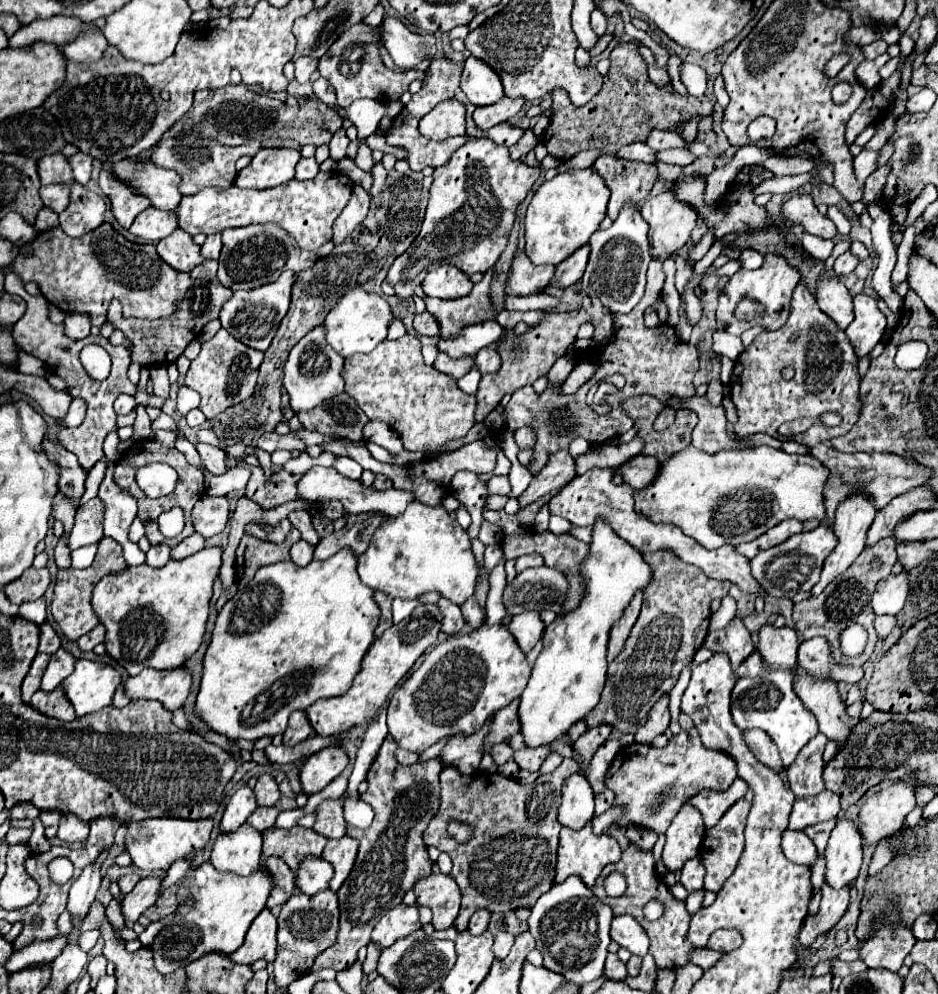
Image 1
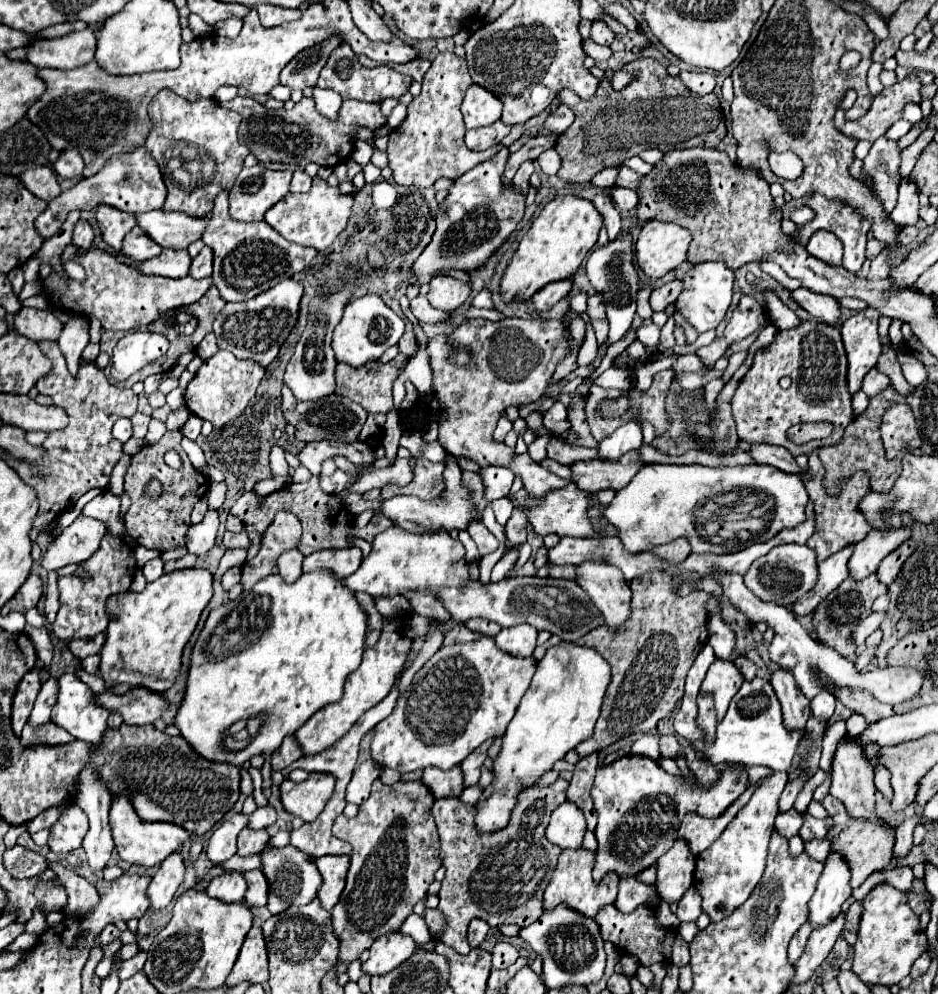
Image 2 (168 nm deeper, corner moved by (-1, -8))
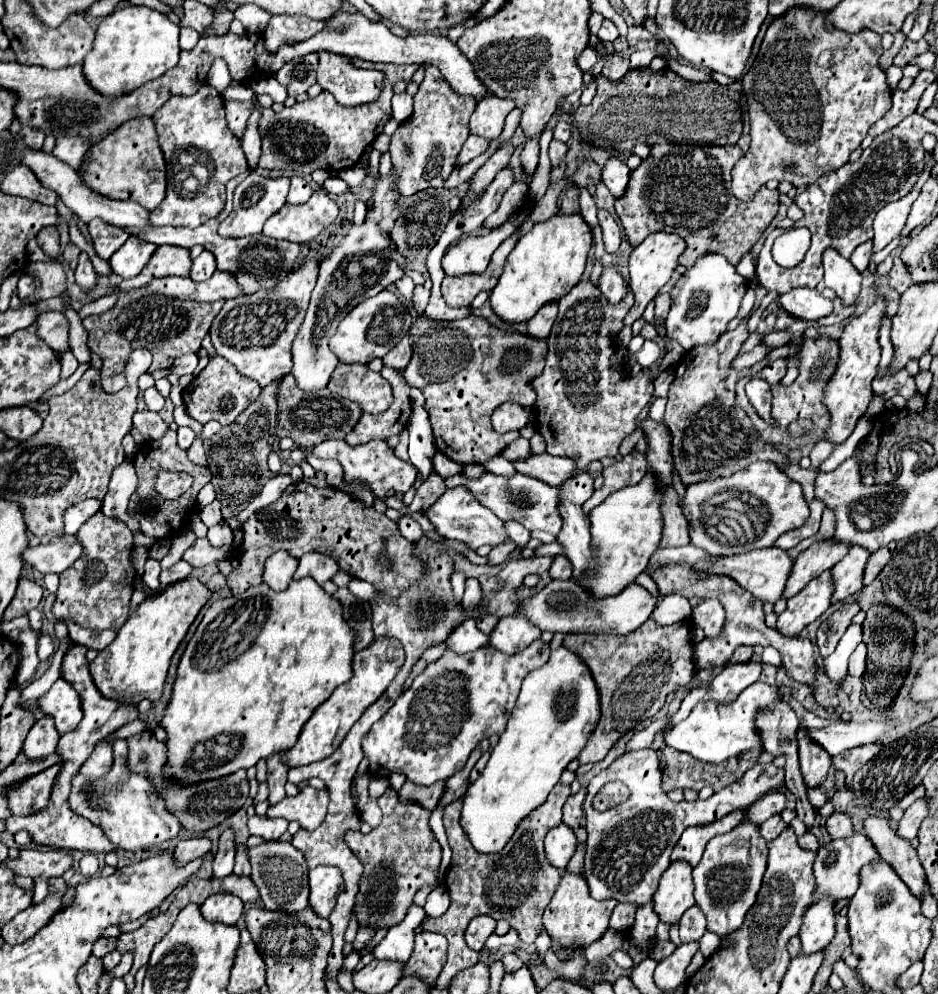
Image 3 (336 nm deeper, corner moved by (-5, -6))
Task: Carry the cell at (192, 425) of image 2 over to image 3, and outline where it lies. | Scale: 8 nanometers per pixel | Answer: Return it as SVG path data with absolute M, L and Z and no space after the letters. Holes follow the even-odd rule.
M180 426L180 428L178 428L178 444L180 444L184 450L188 450L188 448L192 446L194 438L196 438L196 434L194 434L192 428L186 428L186 426Z

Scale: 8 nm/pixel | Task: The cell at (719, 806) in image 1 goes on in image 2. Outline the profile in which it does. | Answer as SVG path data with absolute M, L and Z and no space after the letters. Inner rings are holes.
M761 780L746 789L746 792L734 802L728 806L726 812L722 812L722 816L714 818L714 820L708 820L708 818L702 818L698 814L686 814L686 818L682 820L680 828L678 828L678 838L684 840L688 846L690 846L690 852L694 856L698 856L700 852L704 852L714 840L718 840L718 836L726 830L726 826L732 822L732 818L738 814L738 810L742 810L750 796L754 794L754 790L758 788Z

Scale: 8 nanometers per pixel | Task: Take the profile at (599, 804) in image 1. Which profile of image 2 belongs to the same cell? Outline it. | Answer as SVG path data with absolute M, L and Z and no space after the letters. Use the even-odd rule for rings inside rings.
M590 754L586 758L582 758L576 764L574 776L570 780L570 786L566 790L566 800L574 802L586 818L586 828L594 830L596 826L596 810L592 806L592 798L590 798L590 788L592 788L592 780L594 780L594 772L598 768L598 754Z

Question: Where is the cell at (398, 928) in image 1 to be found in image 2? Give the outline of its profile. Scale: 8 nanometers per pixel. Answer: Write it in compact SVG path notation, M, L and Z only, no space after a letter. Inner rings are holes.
M400 932L380 936L372 948L370 958L362 964L362 972L368 976L388 974L390 970L398 968L406 958L414 954L414 940Z

